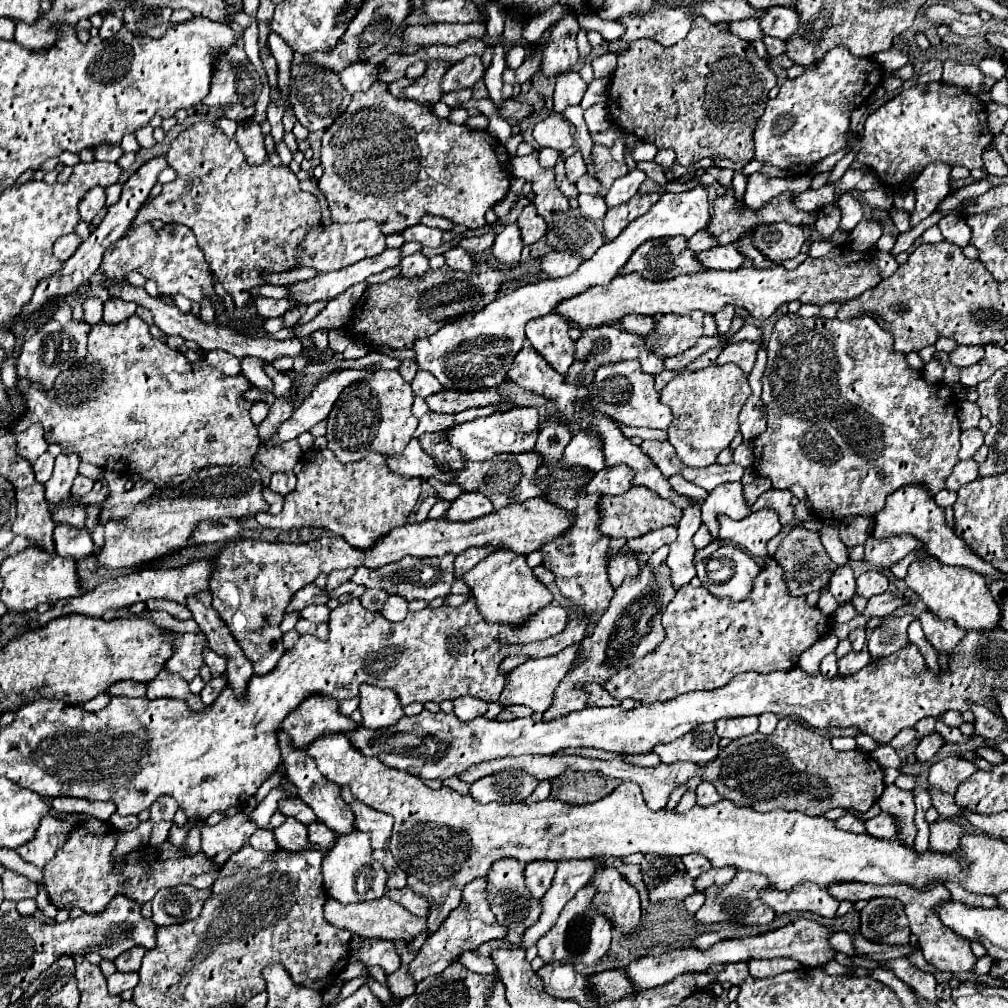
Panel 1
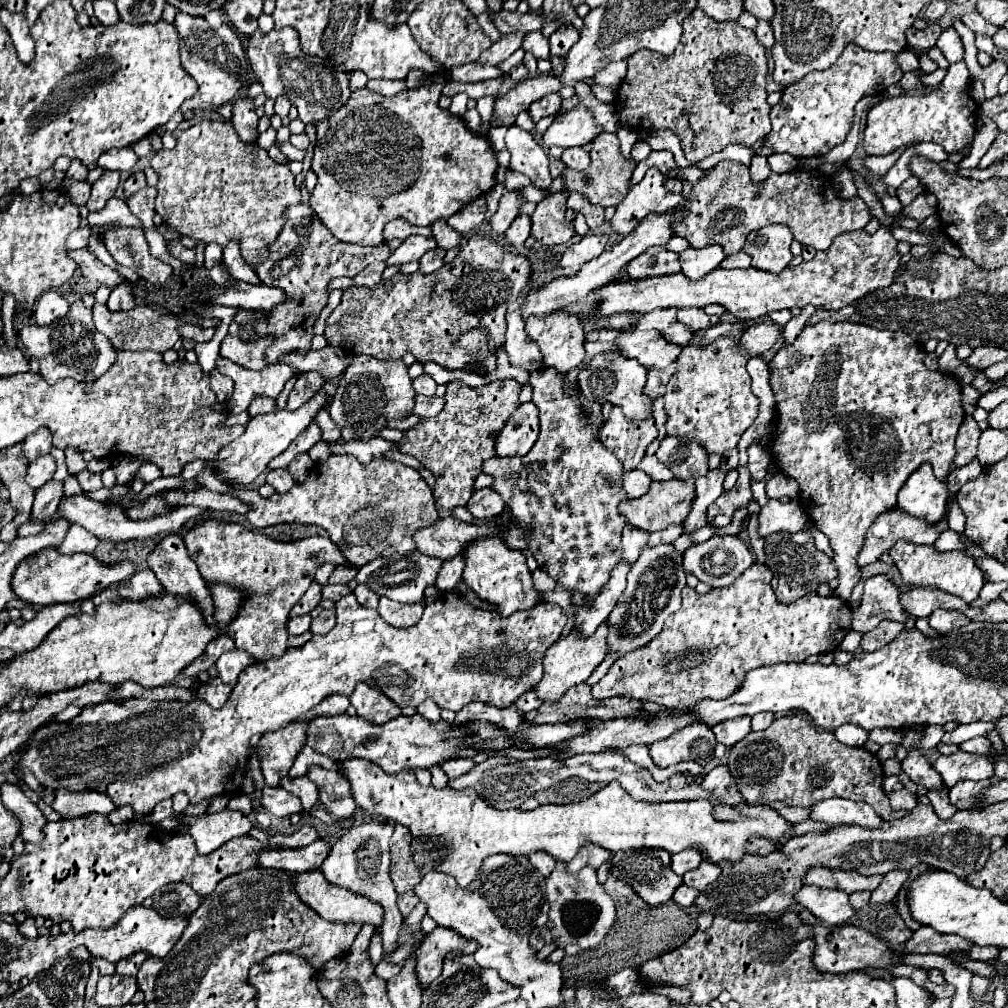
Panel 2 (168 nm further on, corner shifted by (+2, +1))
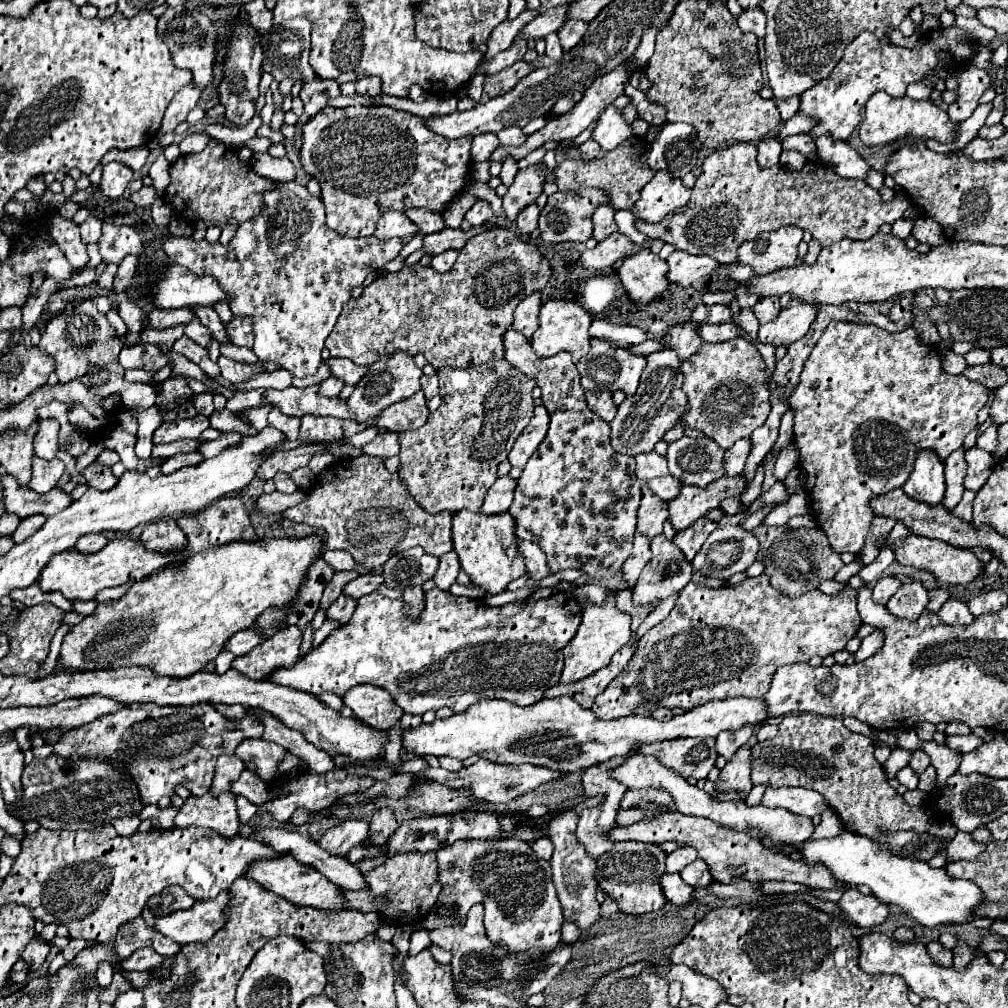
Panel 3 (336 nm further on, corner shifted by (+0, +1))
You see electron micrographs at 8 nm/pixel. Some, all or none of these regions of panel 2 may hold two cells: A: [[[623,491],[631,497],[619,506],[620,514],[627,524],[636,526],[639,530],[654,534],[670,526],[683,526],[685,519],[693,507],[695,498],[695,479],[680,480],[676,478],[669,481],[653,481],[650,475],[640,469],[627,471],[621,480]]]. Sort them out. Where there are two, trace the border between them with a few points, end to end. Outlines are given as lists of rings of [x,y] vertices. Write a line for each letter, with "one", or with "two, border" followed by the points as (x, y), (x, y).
A: two, border (653, 481), (641, 497), (631, 499)

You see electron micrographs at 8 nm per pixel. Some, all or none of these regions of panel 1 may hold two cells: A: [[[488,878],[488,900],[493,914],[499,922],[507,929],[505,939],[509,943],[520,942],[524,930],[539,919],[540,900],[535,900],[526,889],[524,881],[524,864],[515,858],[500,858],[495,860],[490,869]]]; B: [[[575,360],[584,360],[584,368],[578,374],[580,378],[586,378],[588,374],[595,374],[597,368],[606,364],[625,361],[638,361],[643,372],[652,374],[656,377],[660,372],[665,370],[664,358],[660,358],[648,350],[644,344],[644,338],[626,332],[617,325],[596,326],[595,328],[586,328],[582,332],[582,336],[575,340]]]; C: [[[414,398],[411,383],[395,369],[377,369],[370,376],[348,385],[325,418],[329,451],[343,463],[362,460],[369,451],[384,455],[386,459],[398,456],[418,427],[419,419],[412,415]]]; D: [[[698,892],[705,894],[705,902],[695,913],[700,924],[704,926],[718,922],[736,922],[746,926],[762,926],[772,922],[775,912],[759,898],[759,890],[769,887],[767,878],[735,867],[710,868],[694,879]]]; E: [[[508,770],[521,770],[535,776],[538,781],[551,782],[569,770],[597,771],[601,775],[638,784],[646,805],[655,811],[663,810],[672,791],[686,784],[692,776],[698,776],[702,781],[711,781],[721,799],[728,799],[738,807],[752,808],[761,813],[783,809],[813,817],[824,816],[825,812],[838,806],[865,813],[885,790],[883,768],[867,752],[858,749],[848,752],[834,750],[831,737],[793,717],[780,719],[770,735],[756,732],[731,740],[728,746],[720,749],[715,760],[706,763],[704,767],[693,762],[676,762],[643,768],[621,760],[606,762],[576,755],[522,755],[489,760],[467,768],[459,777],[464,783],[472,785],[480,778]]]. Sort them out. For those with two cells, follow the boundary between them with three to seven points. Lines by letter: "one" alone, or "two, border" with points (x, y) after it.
A: one
B: one
C: one
D: two, border (738, 870), (727, 883), (710, 885), (704, 892)
E: one

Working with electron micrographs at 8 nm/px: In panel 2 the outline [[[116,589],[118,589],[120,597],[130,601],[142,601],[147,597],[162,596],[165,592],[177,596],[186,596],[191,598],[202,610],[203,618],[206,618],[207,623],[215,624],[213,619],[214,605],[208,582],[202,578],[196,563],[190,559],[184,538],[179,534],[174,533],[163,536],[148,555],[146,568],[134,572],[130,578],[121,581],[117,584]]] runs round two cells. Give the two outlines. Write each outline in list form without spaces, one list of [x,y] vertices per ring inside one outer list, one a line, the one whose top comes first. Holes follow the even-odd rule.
[[[176,533],[163,536],[161,541],[155,544],[150,555],[148,555],[146,567],[154,571],[165,592],[191,598],[198,605],[199,609],[202,610],[203,618],[206,618],[206,622],[215,624],[213,619],[214,605],[208,582],[202,578],[196,563],[190,559],[183,537]]]
[[[150,568],[134,572],[130,578],[117,584],[118,595],[130,601],[142,601],[147,597],[158,597],[165,594],[164,587]]]

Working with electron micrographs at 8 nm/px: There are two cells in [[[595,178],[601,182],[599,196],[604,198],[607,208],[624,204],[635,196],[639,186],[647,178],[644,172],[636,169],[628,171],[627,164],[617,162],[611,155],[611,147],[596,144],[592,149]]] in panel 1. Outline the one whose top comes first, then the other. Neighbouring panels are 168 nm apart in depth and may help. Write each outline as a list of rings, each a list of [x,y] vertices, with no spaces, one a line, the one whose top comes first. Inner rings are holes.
[[[596,144],[592,149],[595,178],[601,182],[599,196],[605,196],[612,183],[628,175],[627,164],[617,162],[611,155],[611,147]]]
[[[636,169],[628,175],[616,179],[608,192],[603,196],[607,208],[624,204],[635,196],[639,186],[647,178],[644,172]]]

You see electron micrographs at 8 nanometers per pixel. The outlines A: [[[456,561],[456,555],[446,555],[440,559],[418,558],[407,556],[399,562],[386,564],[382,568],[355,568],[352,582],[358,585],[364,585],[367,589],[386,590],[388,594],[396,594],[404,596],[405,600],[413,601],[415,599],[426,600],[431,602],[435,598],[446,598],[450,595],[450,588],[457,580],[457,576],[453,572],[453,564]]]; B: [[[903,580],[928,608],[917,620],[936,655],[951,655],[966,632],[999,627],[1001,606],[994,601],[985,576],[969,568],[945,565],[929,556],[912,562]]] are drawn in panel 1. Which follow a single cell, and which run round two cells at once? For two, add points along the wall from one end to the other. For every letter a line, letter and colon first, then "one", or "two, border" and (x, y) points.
A: one
B: two, border (927, 611), (930, 611), (940, 619), (950, 619), (958, 627), (966, 631)

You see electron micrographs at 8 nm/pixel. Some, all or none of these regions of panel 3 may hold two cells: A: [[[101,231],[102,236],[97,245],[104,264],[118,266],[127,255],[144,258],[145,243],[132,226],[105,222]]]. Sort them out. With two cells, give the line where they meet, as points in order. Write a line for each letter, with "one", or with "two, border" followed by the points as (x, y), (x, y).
A: one

